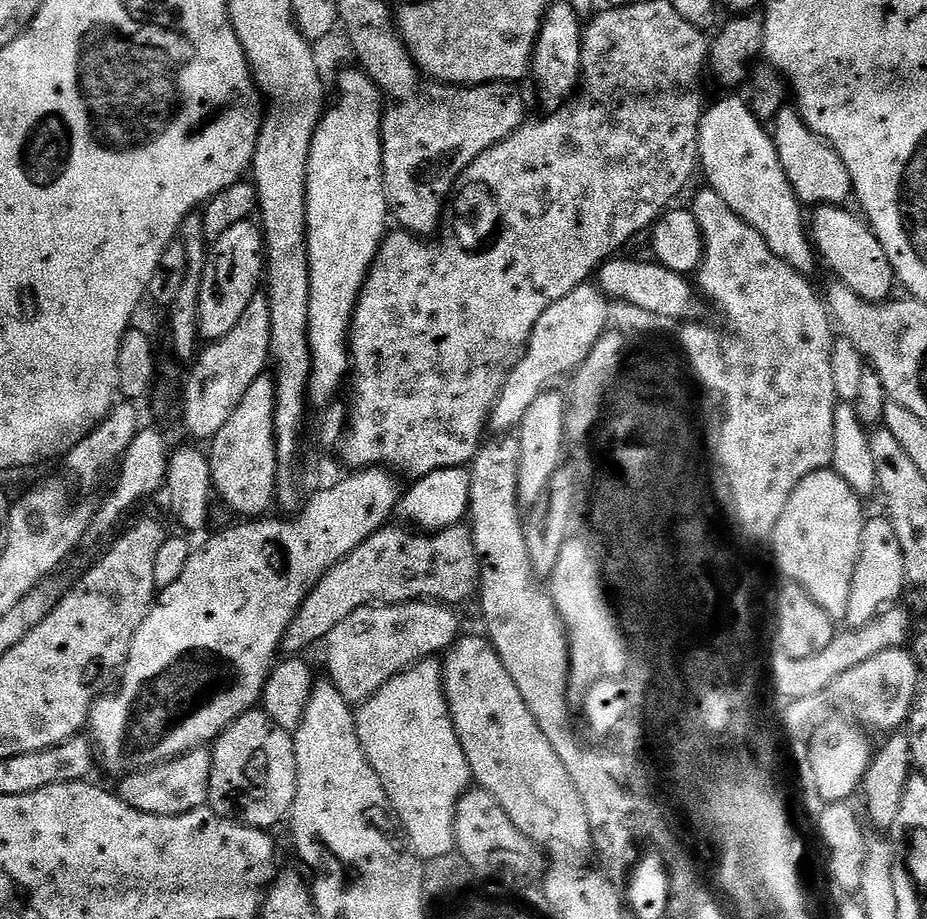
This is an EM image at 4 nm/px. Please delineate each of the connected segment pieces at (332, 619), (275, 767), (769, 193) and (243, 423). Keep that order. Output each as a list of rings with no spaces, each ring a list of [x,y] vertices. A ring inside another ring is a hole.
[[[385,526],[366,538],[362,546],[339,560],[312,587],[284,634],[282,648],[285,653],[304,654],[311,644],[319,645],[338,622],[343,622],[359,608],[405,604],[408,600],[431,600],[445,606],[457,606],[477,595],[480,559],[467,527],[429,532],[392,527]]]
[[[263,710],[242,714],[222,735],[217,736],[210,748],[212,769],[208,787],[208,804],[213,812],[225,820],[235,820],[249,828],[272,830],[280,819],[292,810],[296,793],[296,742],[293,733],[282,730]]]
[[[724,94],[713,104],[711,101],[700,119],[698,164],[702,176],[704,172],[707,187],[713,188],[742,222],[758,230],[766,246],[770,246],[782,262],[794,270],[812,274],[816,264],[818,268],[818,254],[806,231],[806,216],[800,213],[800,199],[786,178],[786,170],[782,170],[769,129],[752,113],[752,105],[745,97],[743,100],[732,95],[736,94]]]
[[[271,375],[254,378],[250,390],[242,394],[238,410],[230,414],[226,426],[212,437],[207,449],[212,486],[215,495],[240,518],[260,518],[276,500],[276,435],[274,410],[276,409],[276,382]]]

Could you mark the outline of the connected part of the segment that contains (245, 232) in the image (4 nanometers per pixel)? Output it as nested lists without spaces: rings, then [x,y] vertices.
[[[251,219],[230,226],[230,230],[215,237],[202,274],[202,288],[198,294],[200,334],[205,341],[220,340],[230,334],[234,326],[238,326],[242,310],[246,310],[253,297],[261,291],[262,277],[266,272],[265,256],[261,229]]]

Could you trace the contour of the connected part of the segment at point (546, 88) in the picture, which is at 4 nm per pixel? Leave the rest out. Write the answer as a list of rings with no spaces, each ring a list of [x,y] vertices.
[[[567,2],[549,3],[548,12],[540,27],[536,45],[532,51],[530,80],[536,83],[540,104],[545,113],[557,112],[567,100],[572,99],[580,83],[580,38],[582,17],[574,14],[574,6]]]

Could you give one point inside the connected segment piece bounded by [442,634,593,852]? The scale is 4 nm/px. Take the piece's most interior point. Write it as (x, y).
(510, 758)

